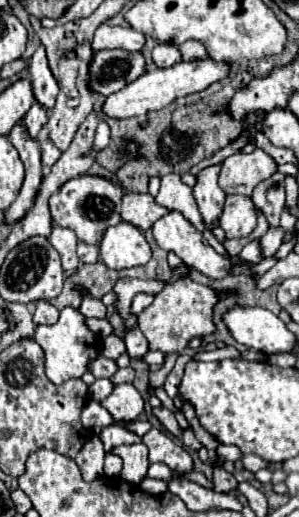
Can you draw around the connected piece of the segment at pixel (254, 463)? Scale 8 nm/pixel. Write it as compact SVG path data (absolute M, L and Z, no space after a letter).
M246 454L246 456L242 458L242 462L244 462L244 468L250 470L250 472L258 472L260 468L268 468L268 462L262 460L262 458L256 456L256 454Z

